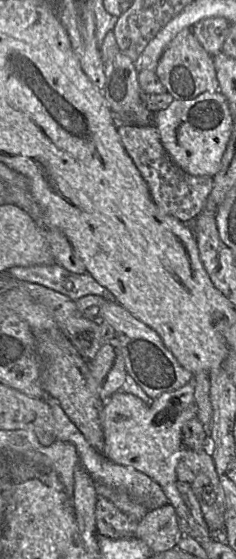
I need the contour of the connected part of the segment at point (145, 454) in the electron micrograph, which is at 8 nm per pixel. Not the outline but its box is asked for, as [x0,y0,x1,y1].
[101,382,198,531]

